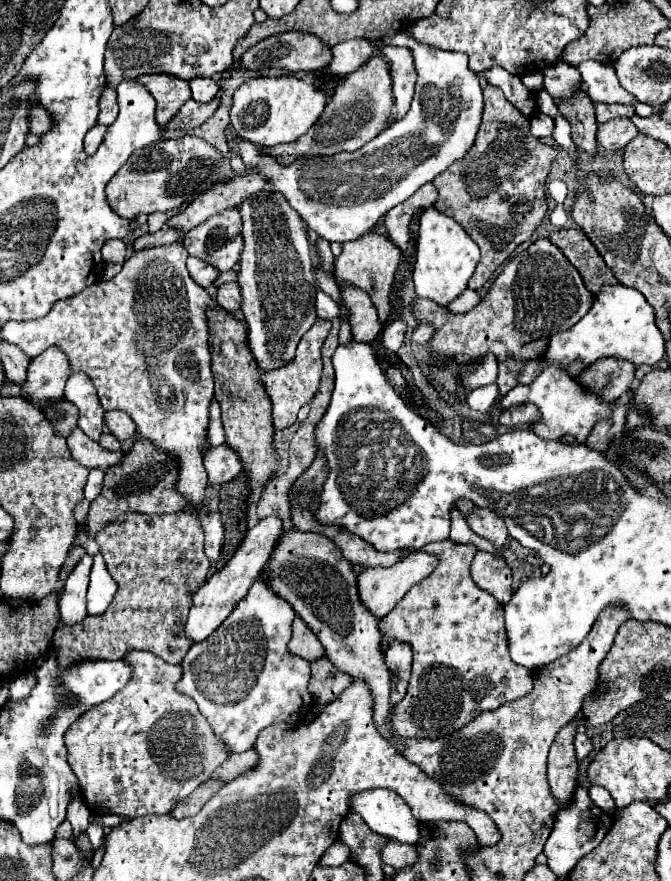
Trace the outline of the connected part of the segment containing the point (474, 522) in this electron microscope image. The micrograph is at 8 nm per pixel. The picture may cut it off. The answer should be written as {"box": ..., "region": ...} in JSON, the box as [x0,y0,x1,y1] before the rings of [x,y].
{"box":[466,508,510,550],"region":[[[474,508],[474,512],[466,518],[470,528],[482,536],[482,538],[488,538],[494,548],[498,550],[504,550],[506,544],[510,542],[510,536],[508,536],[508,528],[504,524],[504,520],[500,520],[500,516],[496,516],[492,510],[484,510],[484,508]]]}

